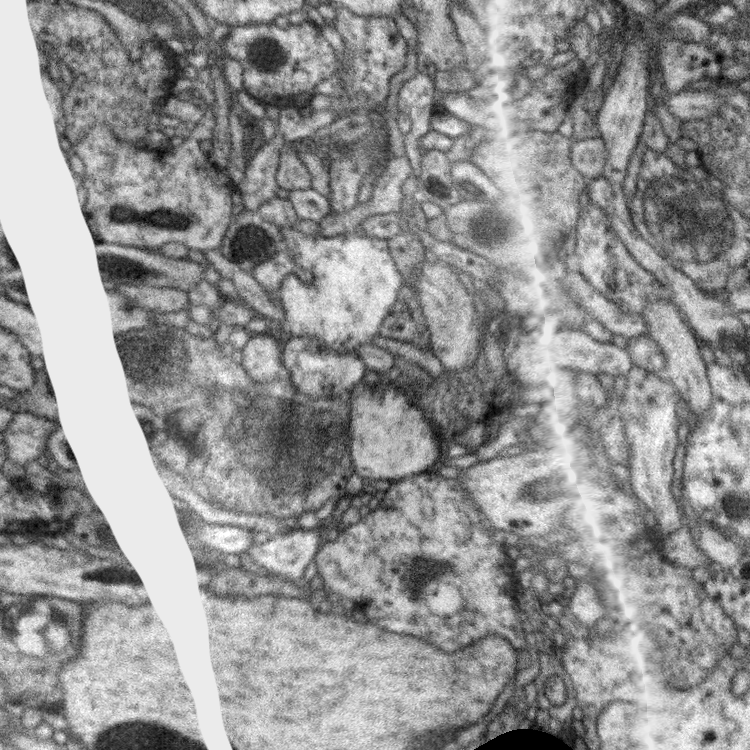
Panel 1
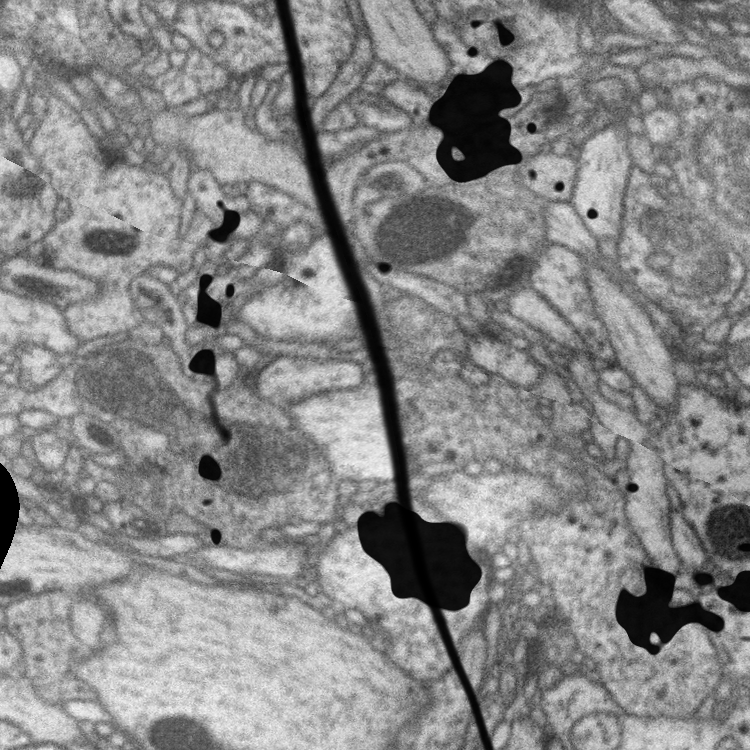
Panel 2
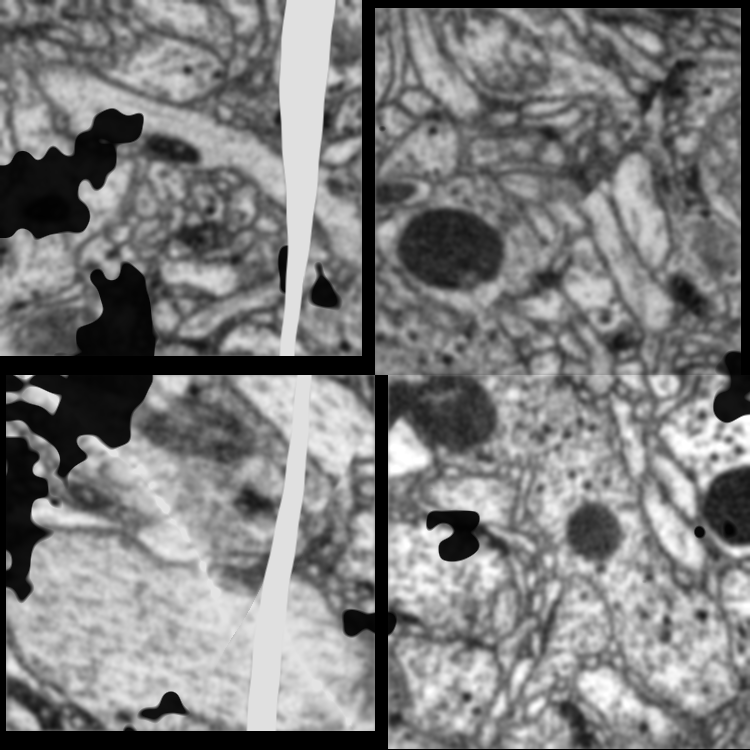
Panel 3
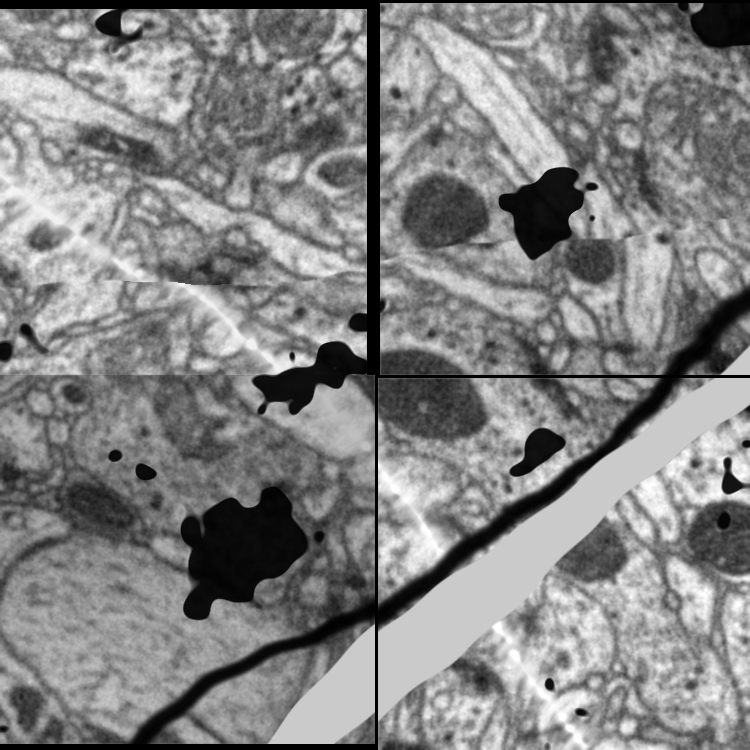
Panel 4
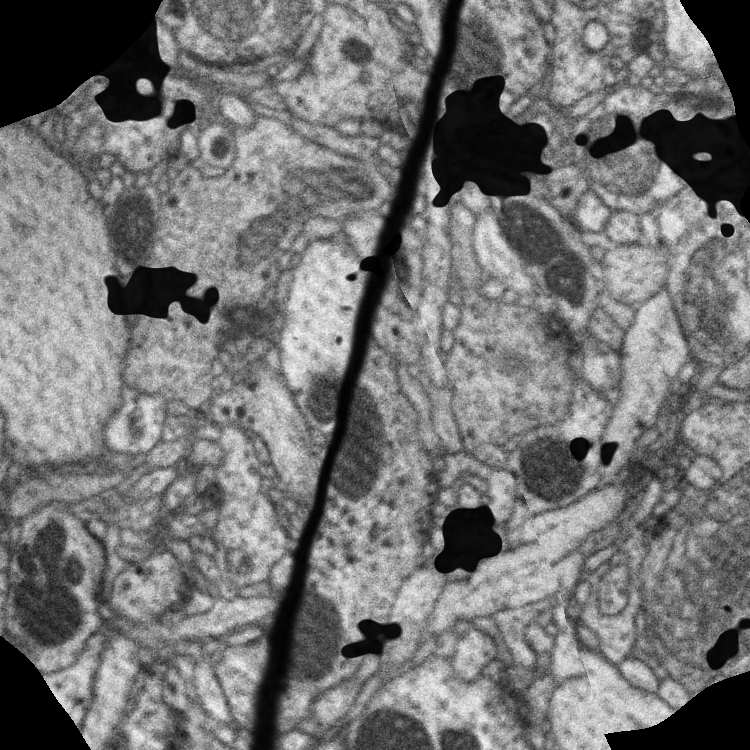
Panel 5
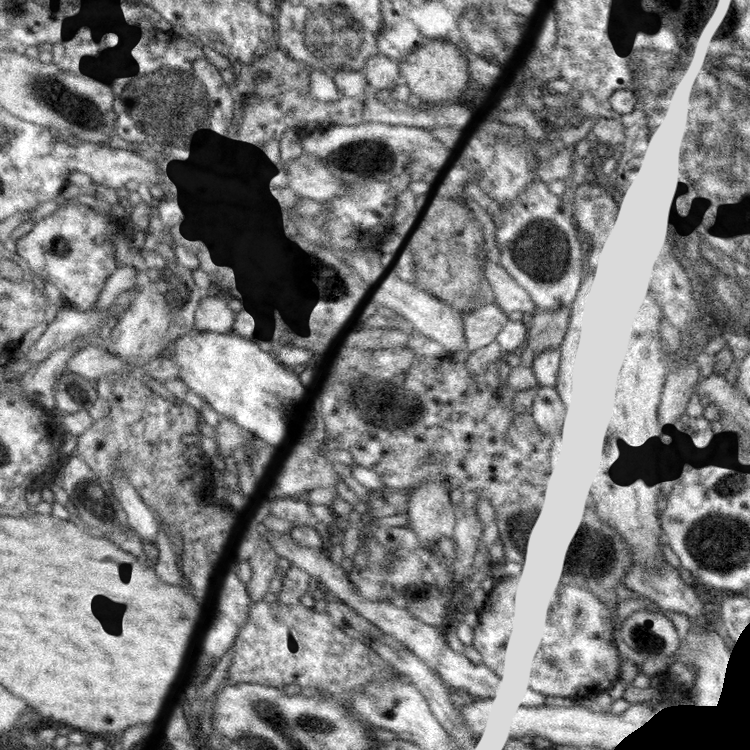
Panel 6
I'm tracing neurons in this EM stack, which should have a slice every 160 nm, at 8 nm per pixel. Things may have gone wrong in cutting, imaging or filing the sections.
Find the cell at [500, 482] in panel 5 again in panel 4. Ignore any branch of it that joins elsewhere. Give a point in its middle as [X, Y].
[578, 324]

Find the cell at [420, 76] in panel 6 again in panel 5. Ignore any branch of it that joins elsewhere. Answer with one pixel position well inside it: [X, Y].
[633, 273]

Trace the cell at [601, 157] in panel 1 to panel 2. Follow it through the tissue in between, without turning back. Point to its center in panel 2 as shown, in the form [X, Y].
[548, 174]

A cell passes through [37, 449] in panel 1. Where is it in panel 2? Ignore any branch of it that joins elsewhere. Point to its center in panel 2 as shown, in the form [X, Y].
[49, 449]

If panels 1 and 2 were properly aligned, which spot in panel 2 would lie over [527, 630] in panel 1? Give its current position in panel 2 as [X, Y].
[498, 658]

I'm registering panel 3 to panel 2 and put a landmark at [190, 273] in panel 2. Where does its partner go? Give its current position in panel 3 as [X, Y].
[132, 239]

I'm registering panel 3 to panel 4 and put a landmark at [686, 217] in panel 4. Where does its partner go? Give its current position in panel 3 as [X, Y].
[725, 219]

